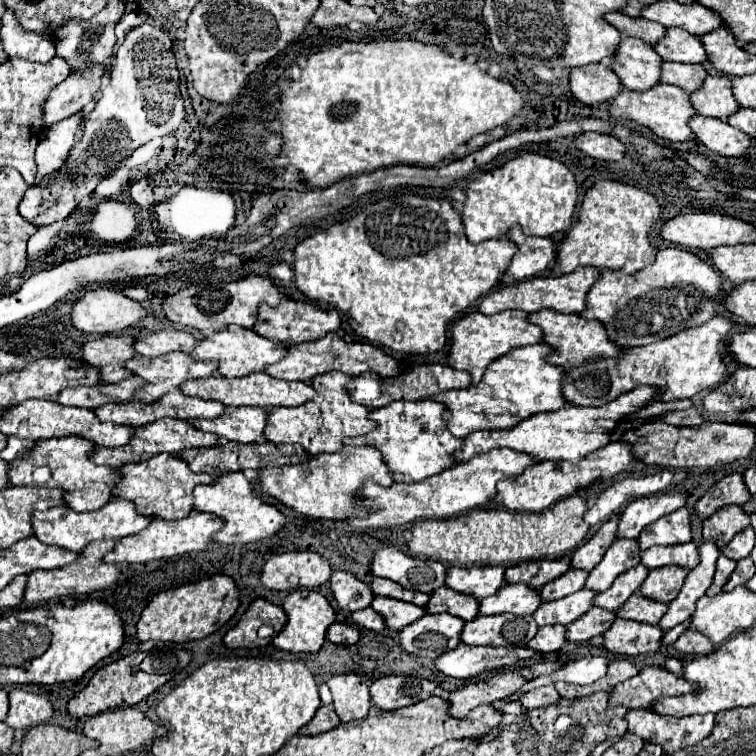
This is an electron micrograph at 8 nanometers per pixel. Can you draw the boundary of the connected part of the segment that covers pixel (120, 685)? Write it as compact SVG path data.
M134 653L128 657L118 659L116 663L110 663L106 667L102 667L92 679L90 683L68 701L68 713L72 717L92 717L104 711L112 711L118 707L128 707L128 705L136 705L138 701L142 701L144 697L148 697L152 691L156 691L160 685L164 685L172 673L144 673L138 669L138 665L142 663L144 653Z

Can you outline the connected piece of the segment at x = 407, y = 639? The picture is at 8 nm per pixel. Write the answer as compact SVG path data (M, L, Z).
M424 615L400 631L400 645L414 657L436 659L460 643L464 621L452 615Z

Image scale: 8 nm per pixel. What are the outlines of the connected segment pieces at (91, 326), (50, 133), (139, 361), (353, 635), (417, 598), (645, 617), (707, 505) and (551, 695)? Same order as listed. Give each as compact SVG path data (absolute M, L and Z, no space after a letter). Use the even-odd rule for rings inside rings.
M88 291L72 309L72 325L84 333L122 333L148 317L148 311L122 291Z
M80 111L42 131L42 137L36 149L36 165L38 165L36 183L40 183L40 179L46 173L52 173L62 167L64 159L68 157L68 151L74 145L76 129L84 119L86 119L86 111Z
M180 351L160 357L134 357L126 367L148 381L148 385L136 395L136 399L144 403L152 403L172 391L180 391L180 385L190 379L204 379L218 373L216 363L196 361Z
M334 623L326 631L326 639L330 643L338 643L338 645L354 645L358 641L358 635L360 635L358 629L354 625L346 625L346 623Z
M374 577L370 587L372 587L374 595L384 595L384 597L400 599L400 601L408 601L408 603L414 603L414 605L426 605L428 603L428 595L404 589L402 585L394 583L394 581L388 581L388 579L382 579L382 577Z
M634 593L618 611L616 611L616 617L622 617L622 619L632 619L632 621L638 621L638 623L658 623L660 617L666 613L666 605L664 603L658 603L658 601L652 601L652 599L646 599L642 597L640 593Z
M740 473L726 475L718 483L714 483L694 505L696 515L704 521L710 515L714 515L718 509L726 505L744 505L750 499L750 493L744 485L744 479Z
M550 683L550 685L544 685L544 687L536 689L536 691L526 693L520 701L522 701L522 705L524 705L526 709L538 709L538 707L548 707L548 705L554 705L556 701L560 701L560 695L556 693L554 685Z

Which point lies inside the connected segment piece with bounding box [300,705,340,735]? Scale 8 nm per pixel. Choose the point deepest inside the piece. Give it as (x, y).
(325, 720)

